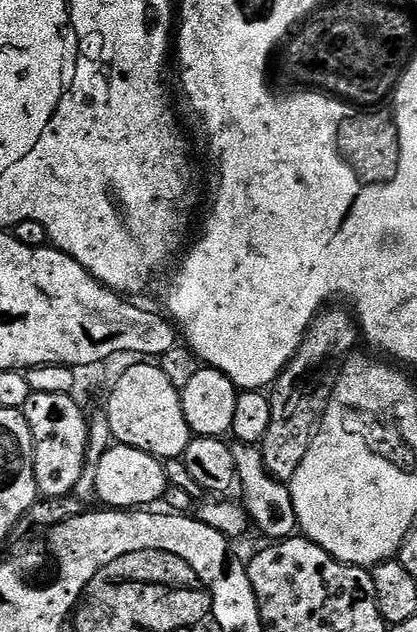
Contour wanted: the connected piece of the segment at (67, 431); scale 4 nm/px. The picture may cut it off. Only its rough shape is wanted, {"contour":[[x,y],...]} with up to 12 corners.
{"contour":[[71,394],[22,411],[36,489],[64,498],[82,477],[90,418]]}

